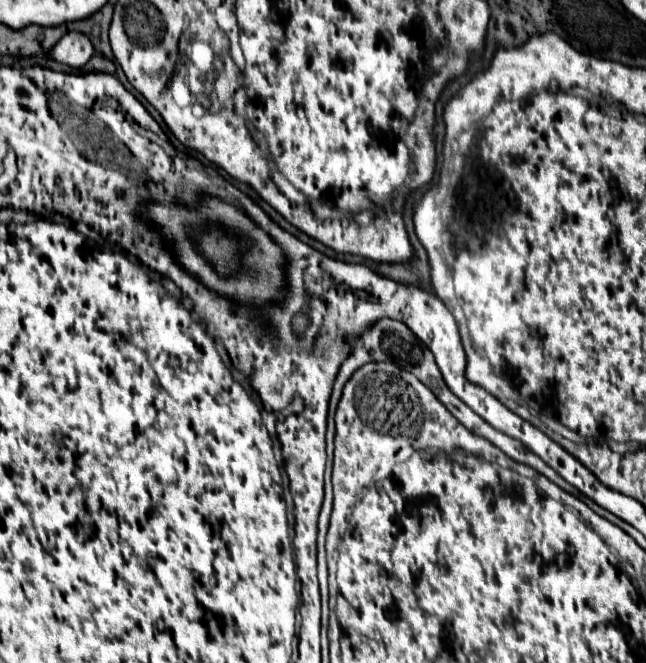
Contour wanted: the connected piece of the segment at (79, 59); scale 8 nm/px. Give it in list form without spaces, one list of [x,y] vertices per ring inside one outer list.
[[[68,32],[60,38],[60,42],[48,52],[48,56],[56,62],[68,64],[72,68],[82,68],[92,58],[92,44],[88,36],[80,32]]]

